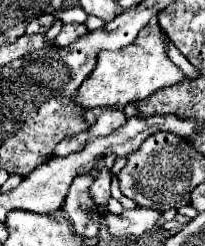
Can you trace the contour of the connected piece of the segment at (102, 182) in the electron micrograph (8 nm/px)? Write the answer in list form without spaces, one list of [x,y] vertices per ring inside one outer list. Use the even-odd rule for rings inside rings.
[[[105,166],[99,170],[99,176],[91,184],[91,194],[99,206],[107,204],[107,200],[111,198],[111,168]]]

